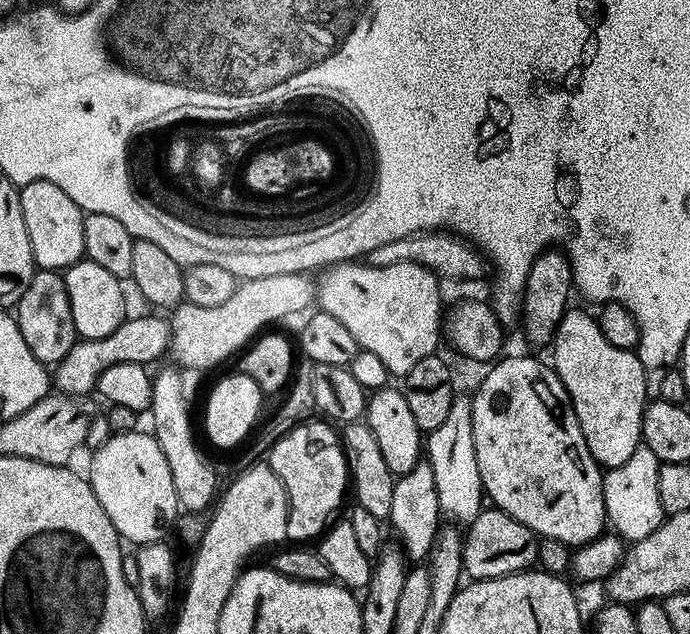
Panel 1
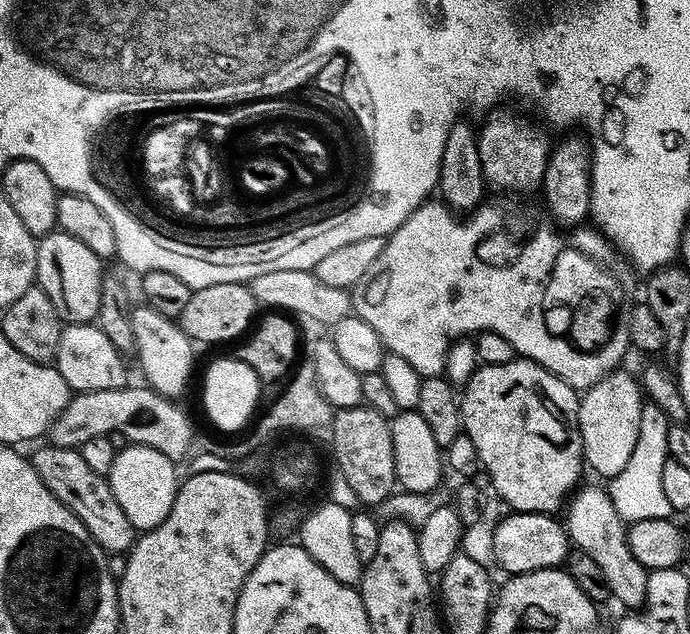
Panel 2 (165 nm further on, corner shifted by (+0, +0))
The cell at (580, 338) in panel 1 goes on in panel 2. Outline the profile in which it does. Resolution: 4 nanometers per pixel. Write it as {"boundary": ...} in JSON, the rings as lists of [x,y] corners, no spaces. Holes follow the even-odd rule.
{"boundary":[[[625,370],[604,376],[580,396],[580,437],[587,467],[600,476],[613,478],[625,469],[634,451],[639,432],[639,414],[645,401],[637,377]]]}

